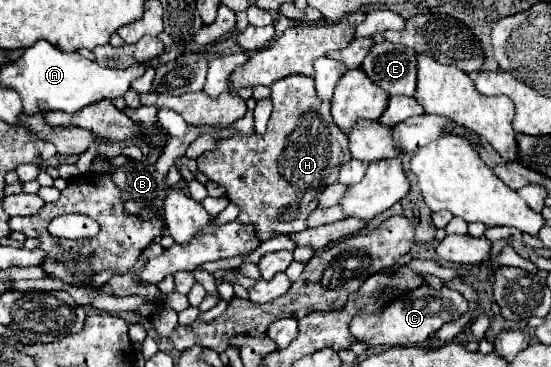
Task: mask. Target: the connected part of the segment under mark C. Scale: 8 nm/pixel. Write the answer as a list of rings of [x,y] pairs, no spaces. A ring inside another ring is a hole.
[[[422,286],[410,292],[406,298],[392,302],[382,314],[358,314],[350,324],[350,332],[368,346],[412,346],[422,344],[432,332],[442,328],[446,322],[454,322],[468,312],[464,296],[448,286],[434,290]]]

